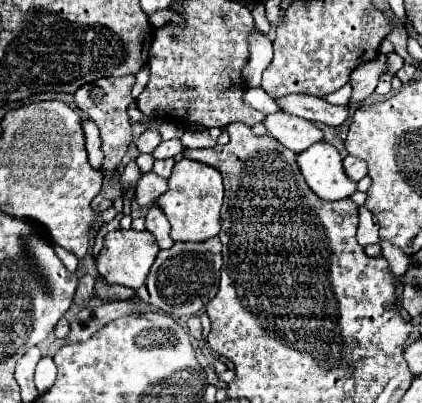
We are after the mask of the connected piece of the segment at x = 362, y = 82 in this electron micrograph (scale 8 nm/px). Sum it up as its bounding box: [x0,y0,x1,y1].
[349,55,385,103]

